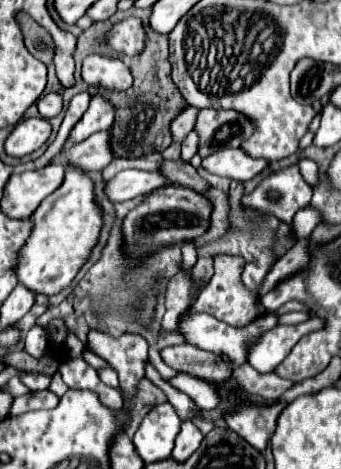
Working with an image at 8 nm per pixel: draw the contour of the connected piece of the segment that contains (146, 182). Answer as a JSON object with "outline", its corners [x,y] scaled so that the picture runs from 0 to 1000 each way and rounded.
{"outline":[[[370,360],[370,365],[352,365],[340,377],[328,377],[323,386],[311,386],[305,412],[328,433],[340,433],[340,429],[393,424],[393,420],[452,407],[475,394],[481,394],[481,382],[457,369]]]}

